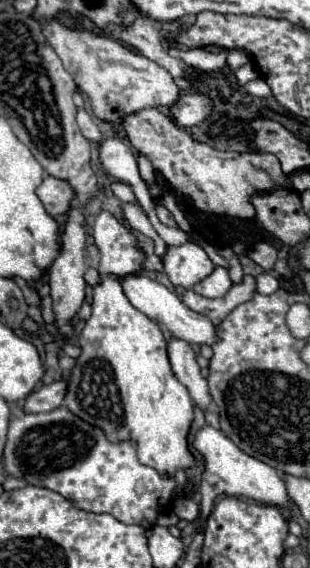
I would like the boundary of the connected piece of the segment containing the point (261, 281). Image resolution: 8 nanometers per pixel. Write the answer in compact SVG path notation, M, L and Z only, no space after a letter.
M269 272L259 274L259 276L255 278L255 282L257 282L257 292L259 292L259 294L273 294L273 292L277 292L277 288L279 288L279 282L277 282Z

